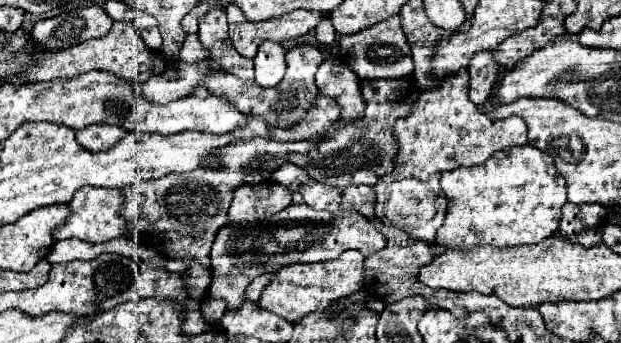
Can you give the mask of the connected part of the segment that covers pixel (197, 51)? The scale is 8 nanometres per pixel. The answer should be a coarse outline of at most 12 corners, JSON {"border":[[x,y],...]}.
{"border":[[188,34],[182,50],[182,62],[200,62],[210,56],[198,34]]}

